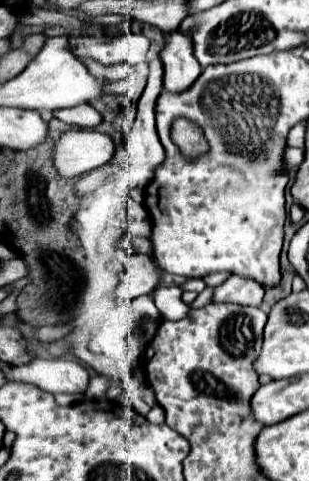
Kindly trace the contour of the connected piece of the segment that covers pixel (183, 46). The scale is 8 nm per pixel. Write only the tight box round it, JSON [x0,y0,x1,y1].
[160,29,202,93]

